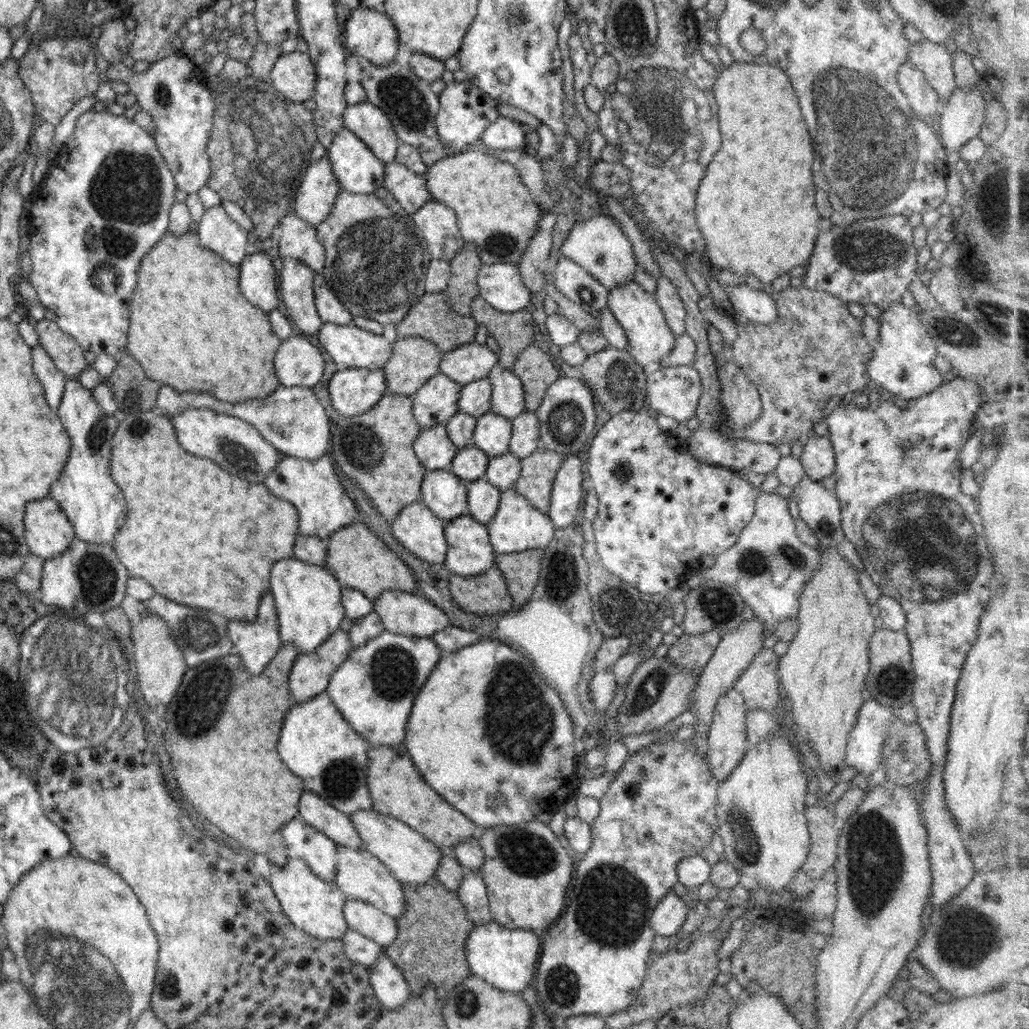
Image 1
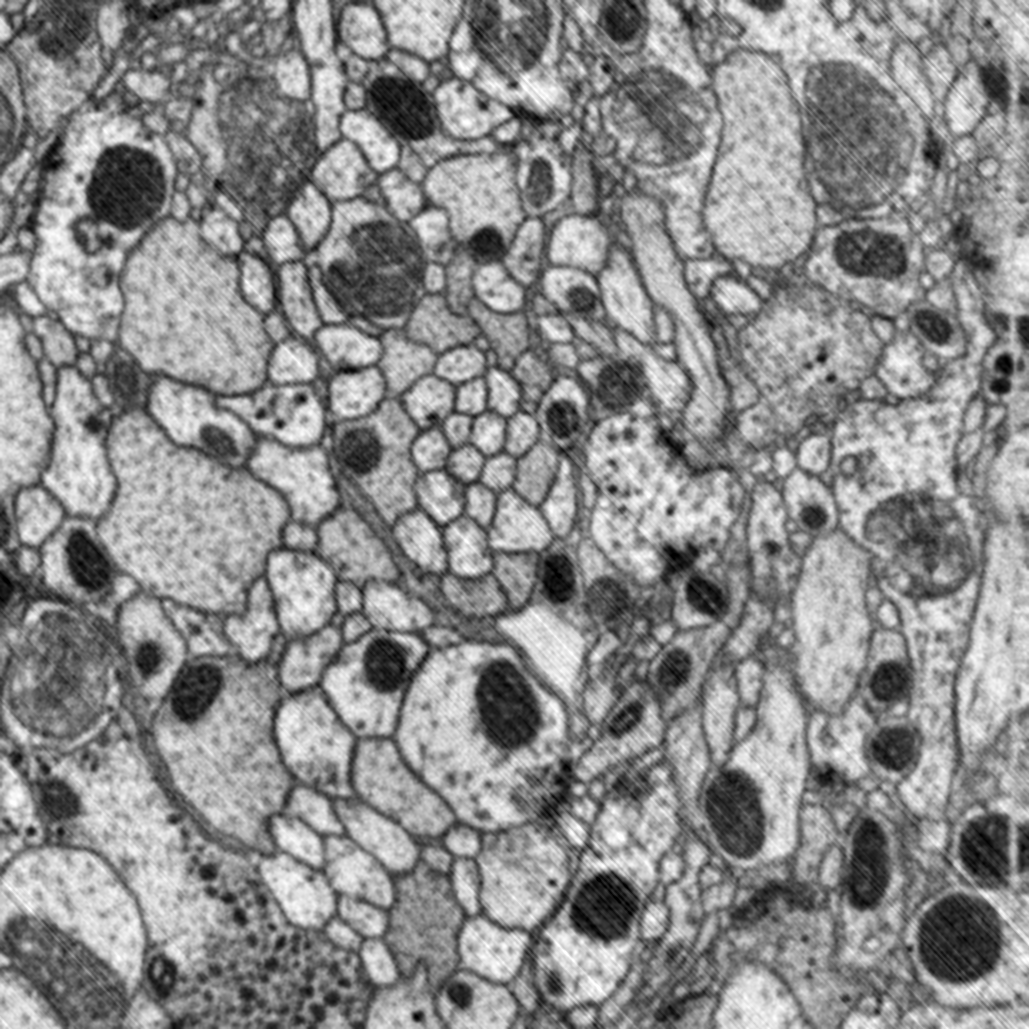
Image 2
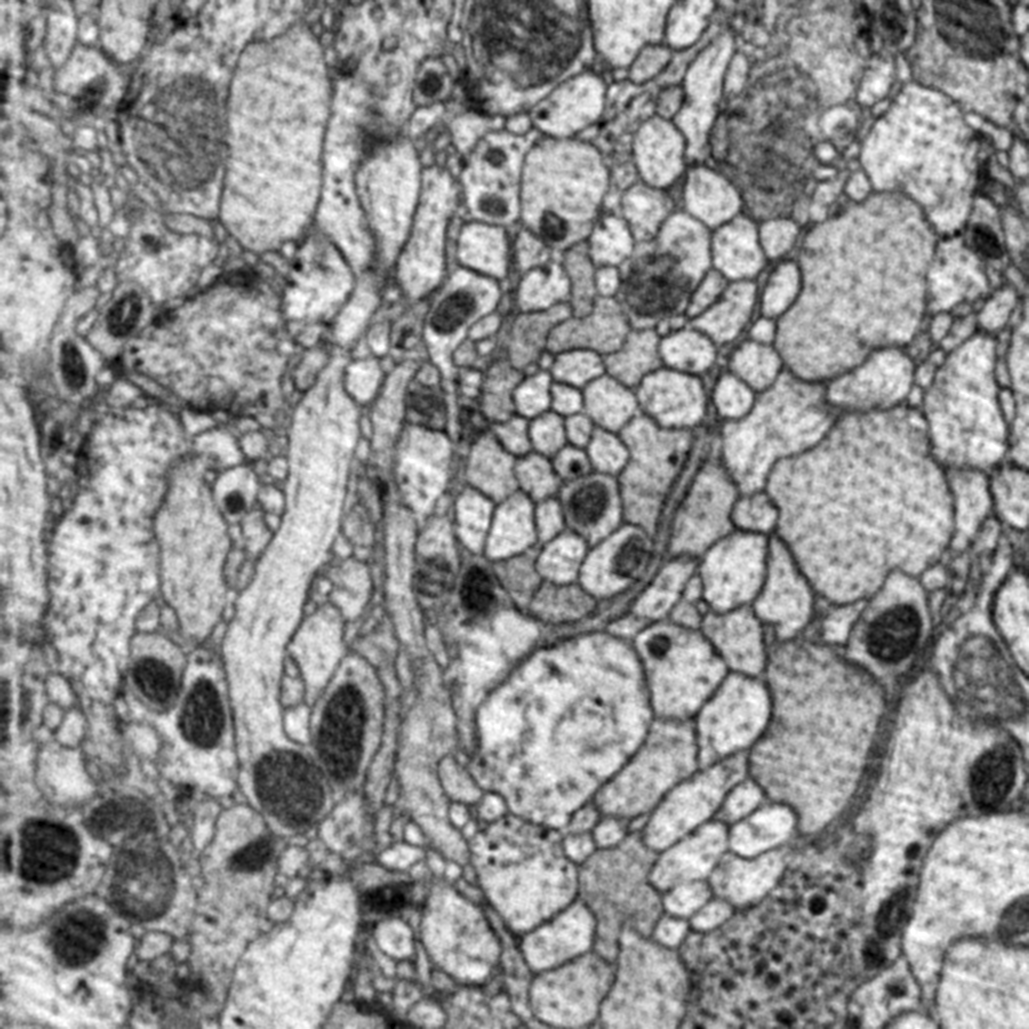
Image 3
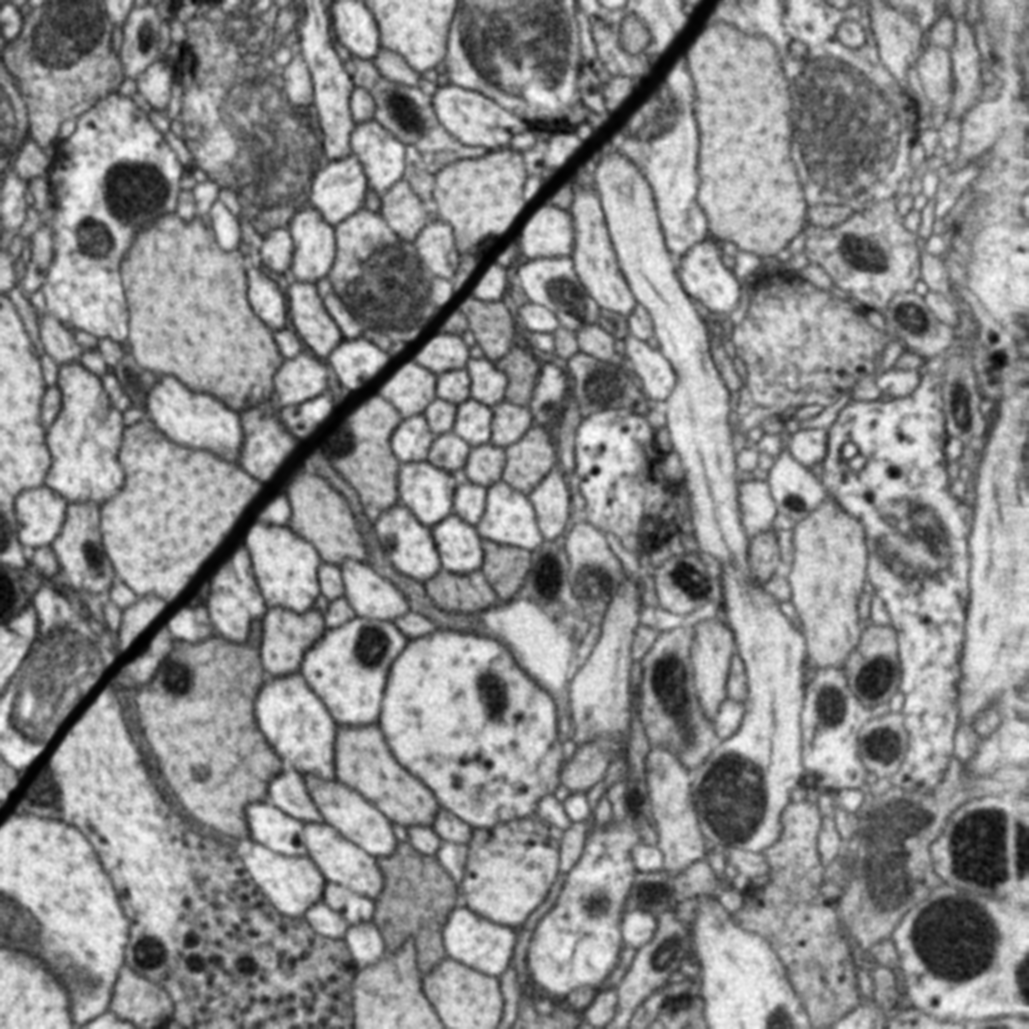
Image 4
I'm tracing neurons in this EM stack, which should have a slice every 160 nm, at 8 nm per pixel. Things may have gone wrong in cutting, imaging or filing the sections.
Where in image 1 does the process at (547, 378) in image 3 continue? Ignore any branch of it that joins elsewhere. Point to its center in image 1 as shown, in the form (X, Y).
(508, 400)

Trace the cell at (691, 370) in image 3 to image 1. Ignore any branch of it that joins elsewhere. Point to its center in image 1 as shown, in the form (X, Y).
(349, 347)

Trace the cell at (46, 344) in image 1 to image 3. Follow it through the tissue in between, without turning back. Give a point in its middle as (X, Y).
(993, 316)

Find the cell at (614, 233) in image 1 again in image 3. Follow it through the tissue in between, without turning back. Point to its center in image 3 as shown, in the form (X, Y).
(483, 247)

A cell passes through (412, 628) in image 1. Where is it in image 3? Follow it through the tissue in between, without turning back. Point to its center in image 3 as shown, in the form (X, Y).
(656, 602)

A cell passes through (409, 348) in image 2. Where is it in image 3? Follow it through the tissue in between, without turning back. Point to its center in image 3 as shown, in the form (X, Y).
(638, 355)

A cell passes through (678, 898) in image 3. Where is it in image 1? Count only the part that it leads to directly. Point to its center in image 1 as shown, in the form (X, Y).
(362, 917)

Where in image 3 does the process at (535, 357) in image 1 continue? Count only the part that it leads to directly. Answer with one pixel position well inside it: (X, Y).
(496, 403)

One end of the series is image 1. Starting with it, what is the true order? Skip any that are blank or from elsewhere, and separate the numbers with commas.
1, 2, 4, 3

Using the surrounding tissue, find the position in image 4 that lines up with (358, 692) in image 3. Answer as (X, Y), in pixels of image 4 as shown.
(665, 687)

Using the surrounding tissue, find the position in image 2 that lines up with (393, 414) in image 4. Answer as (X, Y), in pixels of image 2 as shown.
(409, 428)

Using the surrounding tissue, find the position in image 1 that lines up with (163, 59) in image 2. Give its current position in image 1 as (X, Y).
(163, 59)

